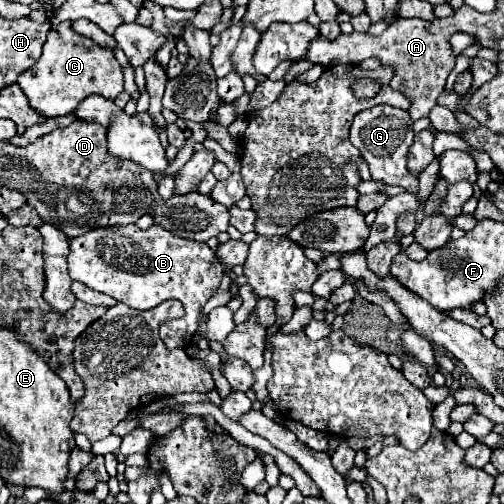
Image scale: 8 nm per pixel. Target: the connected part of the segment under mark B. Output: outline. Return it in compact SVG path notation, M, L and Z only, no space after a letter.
M115 225L71 239L69 275L73 281L81 281L135 309L151 309L165 299L179 299L185 307L185 315L163 323L159 335L167 349L185 349L195 335L199 311L221 285L223 265L205 243L177 237L159 225L151 225L145 231L137 225Z

